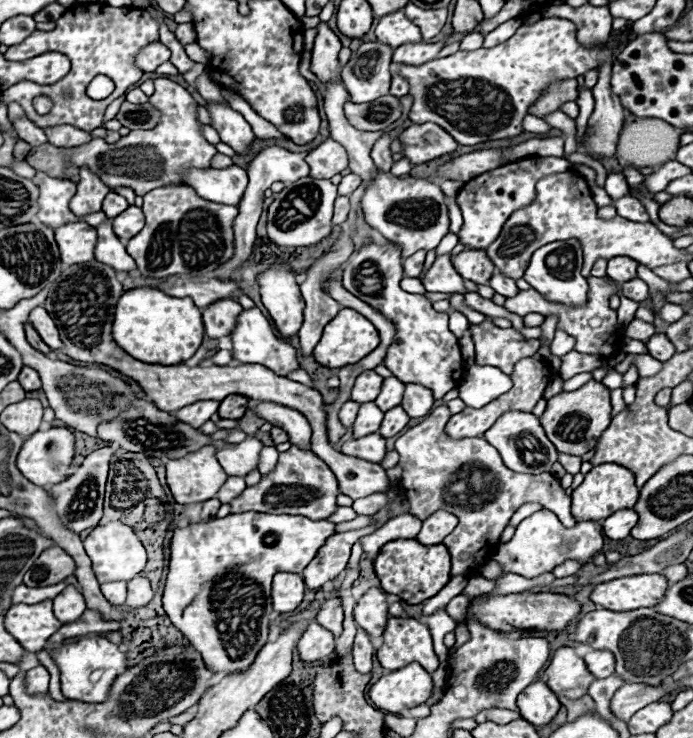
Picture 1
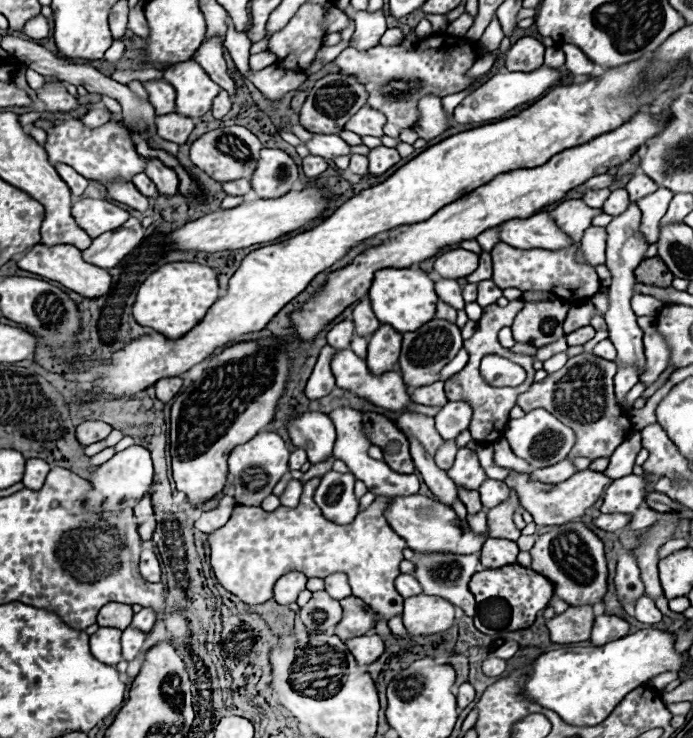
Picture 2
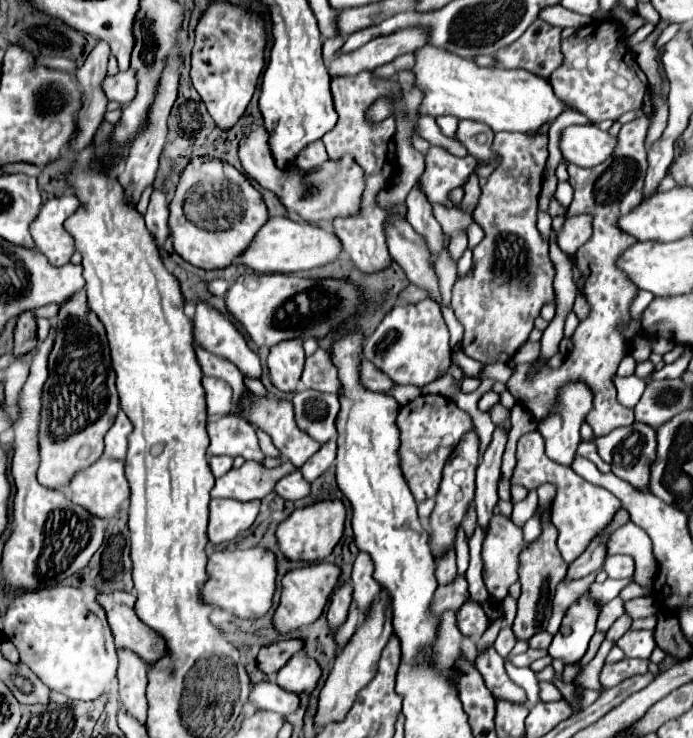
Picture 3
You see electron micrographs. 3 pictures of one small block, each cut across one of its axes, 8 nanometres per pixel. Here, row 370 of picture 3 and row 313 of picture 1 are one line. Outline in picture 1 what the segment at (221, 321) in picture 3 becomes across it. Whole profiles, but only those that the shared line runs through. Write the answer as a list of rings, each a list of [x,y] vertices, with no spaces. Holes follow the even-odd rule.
[[[258,308],[244,310],[238,316],[238,324],[236,324],[234,332],[230,334],[230,338],[234,342],[232,354],[242,364],[262,364],[262,366],[268,366],[278,376],[286,376],[286,374],[290,374],[294,370],[300,370],[300,364],[298,364],[298,358],[296,358],[296,350],[286,340],[276,336],[276,332],[272,330],[270,322],[264,318],[264,314]]]

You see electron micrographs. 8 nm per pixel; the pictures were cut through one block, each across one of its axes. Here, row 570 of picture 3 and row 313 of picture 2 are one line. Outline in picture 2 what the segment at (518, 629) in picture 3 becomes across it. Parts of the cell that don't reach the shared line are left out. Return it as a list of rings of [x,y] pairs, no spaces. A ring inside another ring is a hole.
[[[564,300],[554,302],[526,302],[522,312],[514,318],[512,332],[516,342],[532,342],[534,346],[546,346],[564,336],[562,322],[570,310]]]

